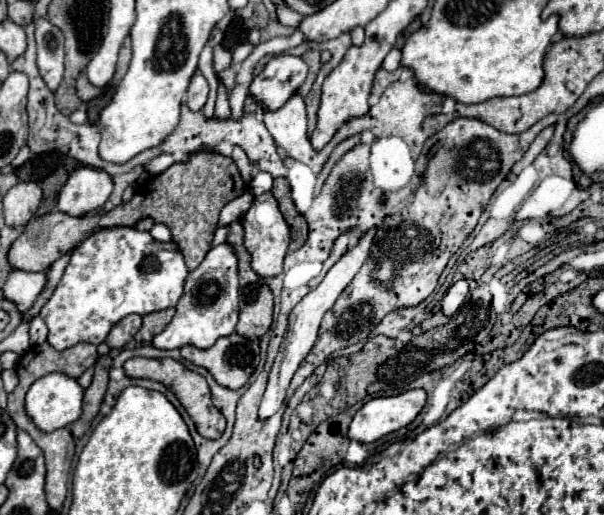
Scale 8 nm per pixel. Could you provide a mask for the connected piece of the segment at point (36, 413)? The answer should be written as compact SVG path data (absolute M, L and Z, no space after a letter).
M52 372L52 374L42 376L40 380L36 380L30 386L30 390L26 394L26 412L42 432L52 432L52 430L64 428L80 418L82 396L84 396L84 388L78 384L76 378L62 374L62 372Z

